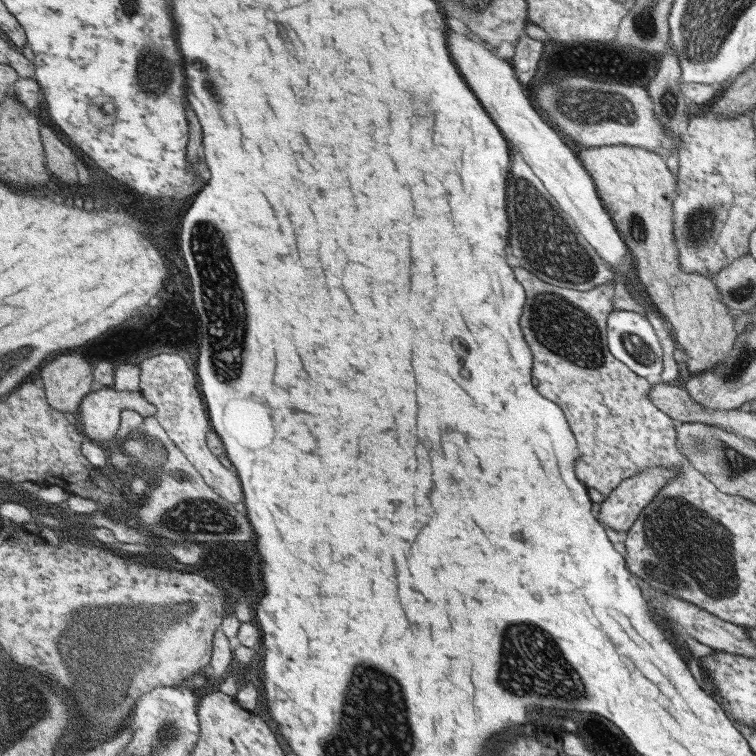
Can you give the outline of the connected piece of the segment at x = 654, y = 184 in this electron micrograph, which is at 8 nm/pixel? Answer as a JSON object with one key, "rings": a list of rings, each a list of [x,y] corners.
{"rings":[[[611,144],[583,150],[581,160],[585,160],[584,168],[595,182],[596,192],[604,208],[609,208],[609,216],[613,216],[613,224],[617,224],[617,232],[628,247],[634,272],[645,290],[646,300],[651,308],[657,308],[660,316],[667,320],[665,327],[668,327],[670,336],[673,336],[672,340],[682,346],[689,358],[689,373],[695,375],[715,368],[735,345],[733,318],[727,314],[727,305],[721,300],[719,289],[711,278],[699,273],[685,273],[680,267],[679,249],[676,242],[673,242],[674,234],[671,234],[671,200],[676,198],[675,178],[665,168],[665,162],[661,160],[661,156],[645,148]]]}

